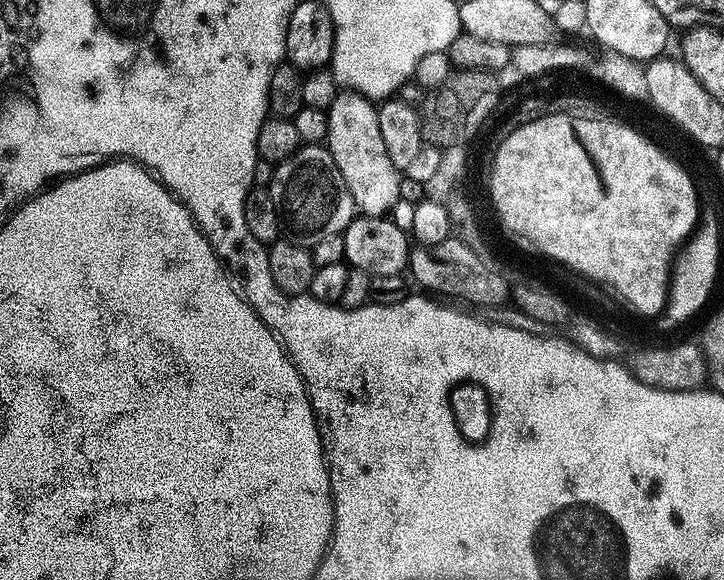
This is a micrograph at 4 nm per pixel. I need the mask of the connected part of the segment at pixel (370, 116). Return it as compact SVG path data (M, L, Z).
M340 90L328 108L328 134L326 146L354 198L357 213L365 216L388 216L399 196L401 169L390 162L386 146L382 142L382 133L378 127L377 105L356 92Z

